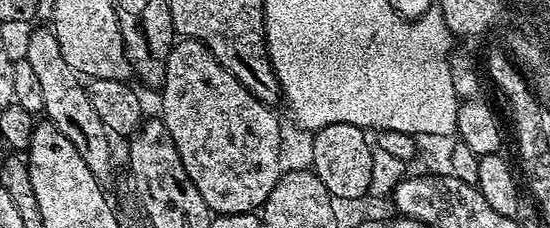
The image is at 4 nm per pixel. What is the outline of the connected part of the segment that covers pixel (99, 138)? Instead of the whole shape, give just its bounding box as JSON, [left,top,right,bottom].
[24,27,111,178]

